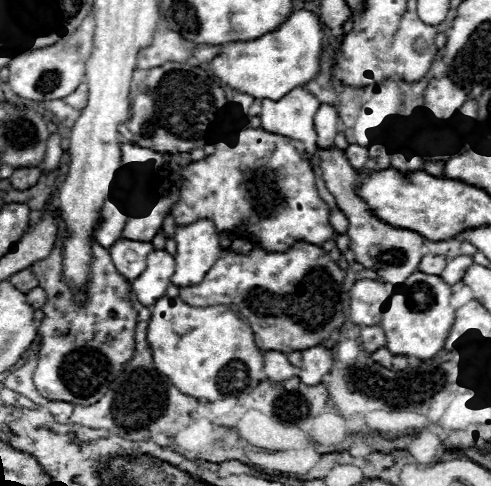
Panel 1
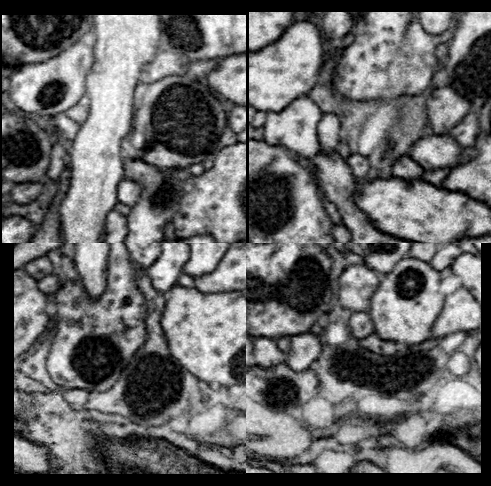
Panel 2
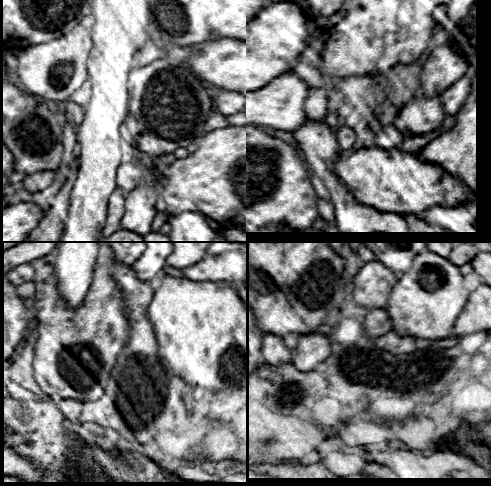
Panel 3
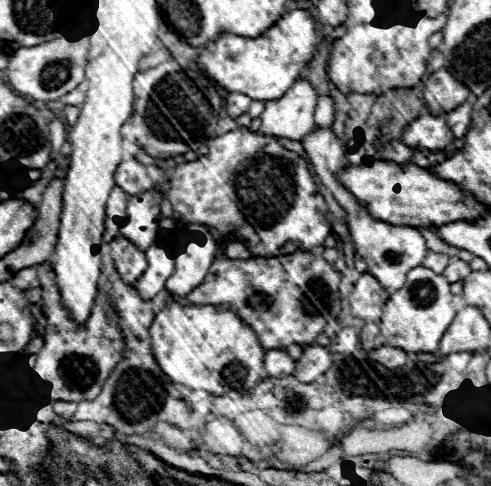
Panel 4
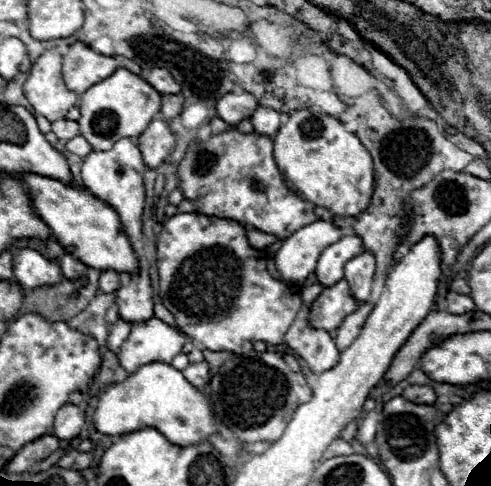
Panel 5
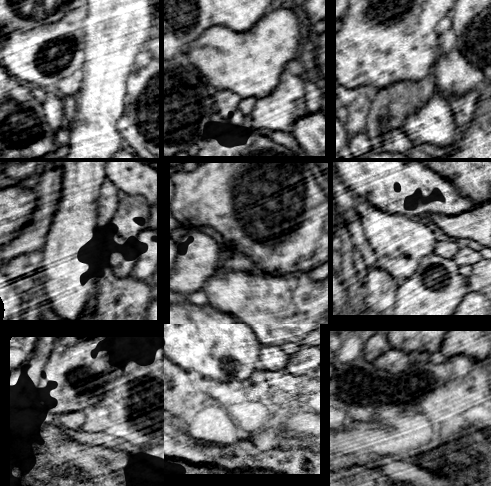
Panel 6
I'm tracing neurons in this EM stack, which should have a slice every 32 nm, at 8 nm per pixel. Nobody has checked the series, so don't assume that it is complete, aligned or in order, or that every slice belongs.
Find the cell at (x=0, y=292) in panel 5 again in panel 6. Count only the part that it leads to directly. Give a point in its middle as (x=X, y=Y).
(x=453, y=75)

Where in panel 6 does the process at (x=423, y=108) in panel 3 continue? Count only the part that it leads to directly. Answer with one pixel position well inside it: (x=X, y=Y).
(x=433, y=124)

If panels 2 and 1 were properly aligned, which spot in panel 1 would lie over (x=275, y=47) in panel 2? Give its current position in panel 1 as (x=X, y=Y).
(x=272, y=36)

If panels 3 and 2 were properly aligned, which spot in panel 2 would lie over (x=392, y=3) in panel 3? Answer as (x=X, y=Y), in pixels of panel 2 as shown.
(x=396, y=35)

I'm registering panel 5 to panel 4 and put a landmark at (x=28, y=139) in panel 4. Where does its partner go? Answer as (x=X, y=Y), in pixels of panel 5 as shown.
(x=399, y=429)

